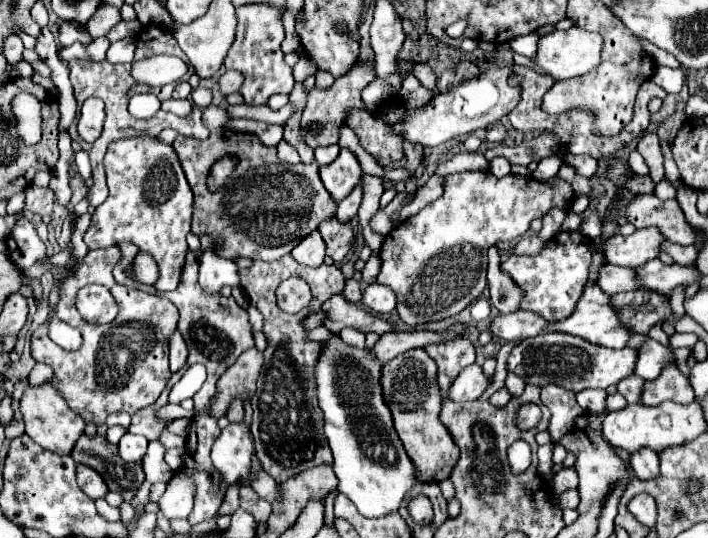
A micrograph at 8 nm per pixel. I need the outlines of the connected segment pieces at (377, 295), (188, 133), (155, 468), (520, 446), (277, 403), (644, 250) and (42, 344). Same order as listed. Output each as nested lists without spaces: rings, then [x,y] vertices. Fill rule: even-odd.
[[[373,283],[373,285],[369,285],[369,287],[365,289],[361,303],[363,303],[367,309],[385,315],[385,313],[391,313],[391,311],[395,309],[397,297],[395,297],[395,293],[393,293],[389,287],[385,287],[385,285],[381,285],[381,283]]]
[[[71,59],[69,61],[69,69],[71,69],[71,85],[73,85],[74,96],[77,101],[78,111],[81,105],[84,103],[87,97],[99,97],[103,99],[105,103],[105,113],[107,113],[107,119],[105,119],[105,127],[103,127],[103,133],[101,137],[95,141],[95,143],[85,143],[85,141],[79,137],[77,132],[77,120],[75,120],[69,127],[69,135],[72,141],[81,143],[83,151],[89,153],[91,157],[91,165],[93,165],[93,185],[89,187],[89,203],[93,207],[101,205],[105,199],[107,199],[107,185],[105,185],[105,169],[103,169],[103,157],[105,157],[105,151],[109,147],[109,143],[117,141],[117,139],[127,139],[129,137],[139,137],[139,135],[145,135],[145,137],[157,137],[163,129],[175,129],[179,135],[185,135],[185,137],[193,137],[193,139],[207,139],[209,137],[209,129],[201,123],[201,113],[195,109],[195,113],[189,113],[187,117],[177,117],[173,113],[165,113],[165,111],[159,111],[155,117],[151,119],[145,119],[145,121],[139,121],[135,117],[129,115],[127,111],[127,105],[129,105],[129,99],[137,93],[155,93],[157,97],[171,97],[171,91],[175,89],[177,83],[169,83],[169,85],[163,85],[163,87],[147,87],[147,85],[137,85],[133,81],[133,77],[129,75],[129,63],[125,65],[111,65],[107,61],[101,61],[101,63],[89,63],[89,61],[77,61],[77,59]]]
[[[151,441],[149,449],[143,457],[143,469],[145,469],[145,481],[141,484],[133,499],[134,502],[141,502],[144,507],[149,502],[150,488],[157,481],[169,481],[173,477],[173,471],[167,467],[163,459],[165,447],[159,441]]]
[[[515,441],[509,449],[507,449],[507,455],[509,455],[509,463],[511,463],[511,469],[515,473],[523,473],[529,465],[531,465],[531,451],[529,451],[529,445],[525,441]]]
[[[293,257],[279,259],[275,263],[255,261],[251,269],[241,269],[239,273],[241,273],[241,287],[249,295],[249,303],[255,305],[263,315],[265,321],[263,333],[267,337],[267,349],[263,353],[265,365],[261,367],[261,377],[257,379],[257,391],[251,401],[253,403],[251,435],[255,441],[255,455],[263,465],[263,469],[277,483],[283,483],[307,467],[331,463],[329,443],[325,441],[323,435],[321,407],[317,405],[317,387],[313,381],[313,365],[317,365],[317,357],[321,357],[323,341],[309,341],[305,335],[307,329],[303,327],[303,321],[321,307],[321,301],[325,301],[325,297],[333,297],[335,293],[343,291],[345,277],[335,265],[305,267],[297,265]],[[292,275],[303,277],[313,293],[309,307],[295,315],[281,311],[275,295],[279,284]]]
[[[637,229],[629,237],[615,235],[607,243],[603,243],[599,237],[593,239],[595,249],[599,245],[605,247],[605,261],[607,263],[633,267],[633,269],[637,269],[637,267],[645,265],[645,261],[657,257],[663,243],[665,243],[665,237],[661,237],[657,233],[657,229]]]
[[[109,247],[109,249],[95,249],[89,251],[83,259],[83,263],[79,267],[73,267],[67,281],[61,287],[61,301],[57,303],[57,317],[65,323],[69,323],[71,327],[81,331],[83,343],[79,347],[79,351],[65,351],[59,345],[55,345],[49,337],[47,337],[47,323],[41,325],[33,337],[31,337],[31,353],[35,357],[35,361],[39,363],[47,363],[55,369],[55,377],[53,377],[53,385],[55,389],[65,397],[67,405],[77,411],[85,421],[93,421],[95,425],[105,423],[105,415],[115,413],[115,411],[127,411],[129,415],[137,413],[139,409],[151,405],[157,401],[157,397],[161,395],[161,391],[165,389],[171,371],[169,371],[169,337],[173,335],[173,331],[177,329],[177,307],[161,295],[153,295],[153,293],[145,293],[133,287],[123,287],[119,285],[111,271],[113,267],[119,263],[121,259],[121,251],[119,247]],[[89,283],[99,283],[109,287],[109,291],[113,293],[117,305],[119,305],[119,315],[115,319],[115,323],[111,325],[91,325],[87,323],[75,309],[75,295],[81,287],[89,285]]]

